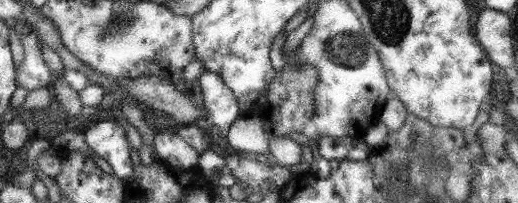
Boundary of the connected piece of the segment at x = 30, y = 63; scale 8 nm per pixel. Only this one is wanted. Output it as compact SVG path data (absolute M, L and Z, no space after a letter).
M27 24L22 28L20 42L24 48L24 58L17 68L18 86L26 91L49 88L53 75L42 59L36 33Z

